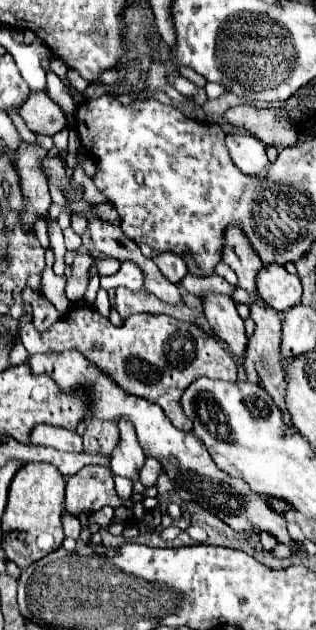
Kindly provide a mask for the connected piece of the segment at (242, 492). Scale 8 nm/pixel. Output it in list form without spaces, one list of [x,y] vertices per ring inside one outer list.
[[[65,351],[61,355],[57,355],[57,353],[31,355],[29,365],[35,373],[49,373],[63,391],[71,391],[79,385],[89,387],[91,399],[93,399],[91,417],[105,417],[109,421],[117,421],[119,417],[127,417],[137,429],[137,437],[139,437],[139,443],[141,443],[145,455],[155,457],[155,459],[159,459],[159,463],[163,463],[165,473],[173,481],[175,491],[183,501],[197,501],[203,509],[211,511],[213,515],[217,515],[221,521],[225,521],[231,529],[235,529],[239,533],[243,533],[243,531],[245,533],[269,531],[271,535],[277,537],[279,543],[293,541],[287,533],[285,515],[281,515],[269,507],[269,497],[251,493],[251,489],[245,481],[239,481],[239,479],[219,471],[219,467],[213,463],[211,455],[207,453],[207,449],[205,449],[203,441],[199,441],[199,437],[193,437],[193,433],[175,429],[171,425],[171,421],[165,417],[163,409],[159,409],[159,405],[145,401],[141,397],[133,397],[133,395],[125,393],[123,389],[119,389],[119,385],[115,385],[107,375],[103,375],[95,365],[91,365],[79,351]]]

